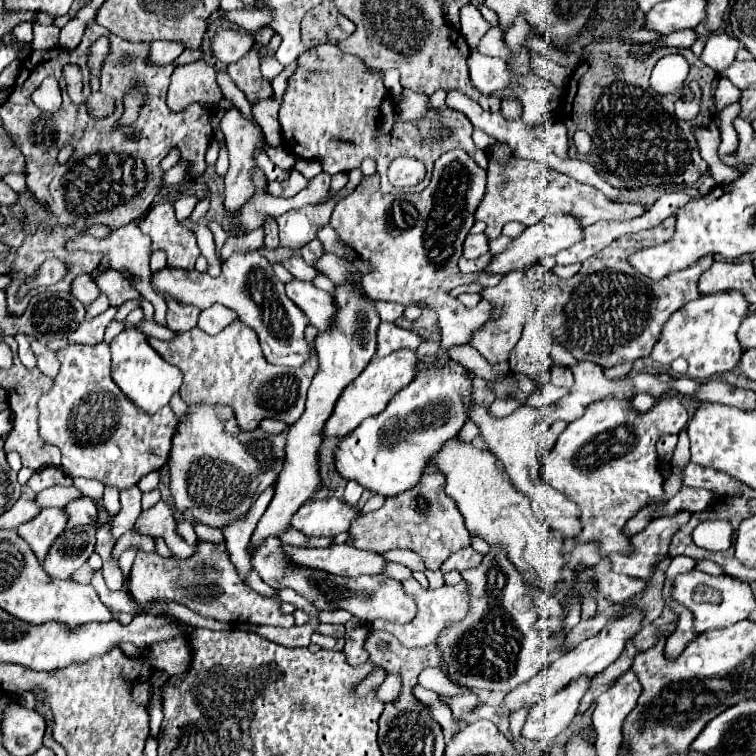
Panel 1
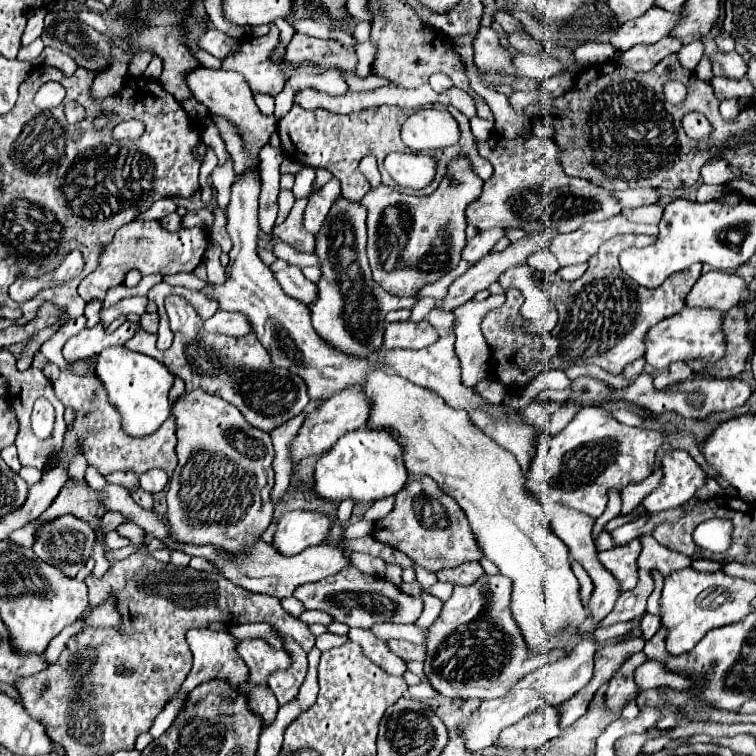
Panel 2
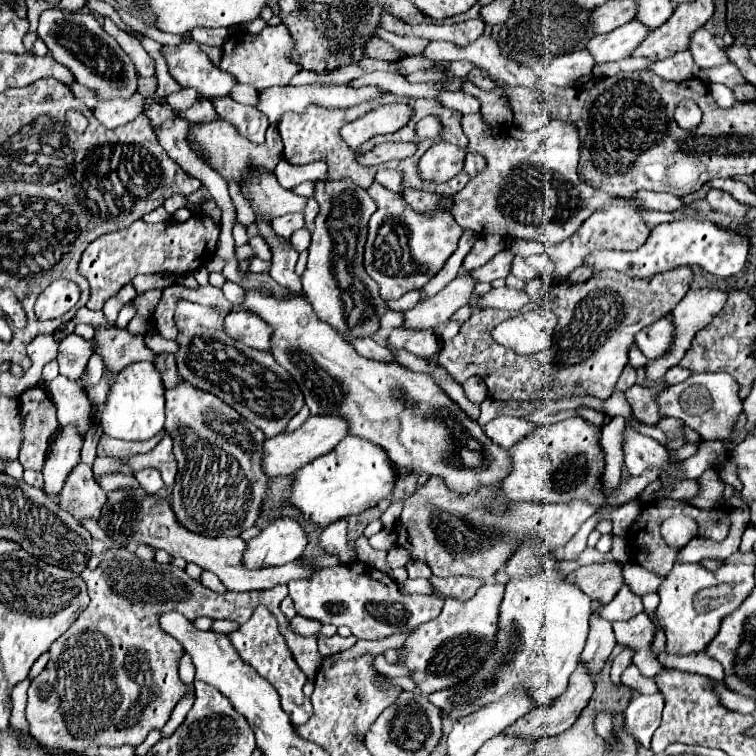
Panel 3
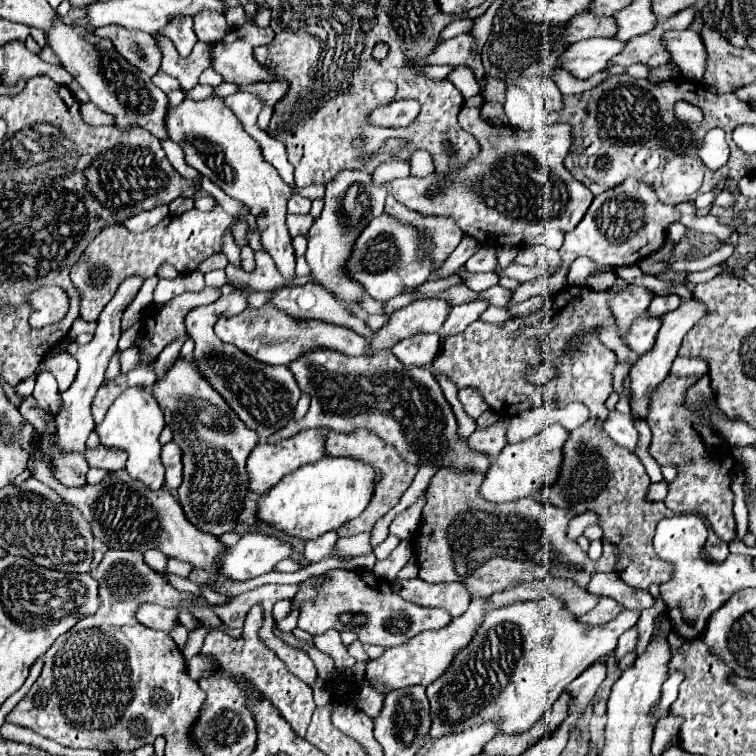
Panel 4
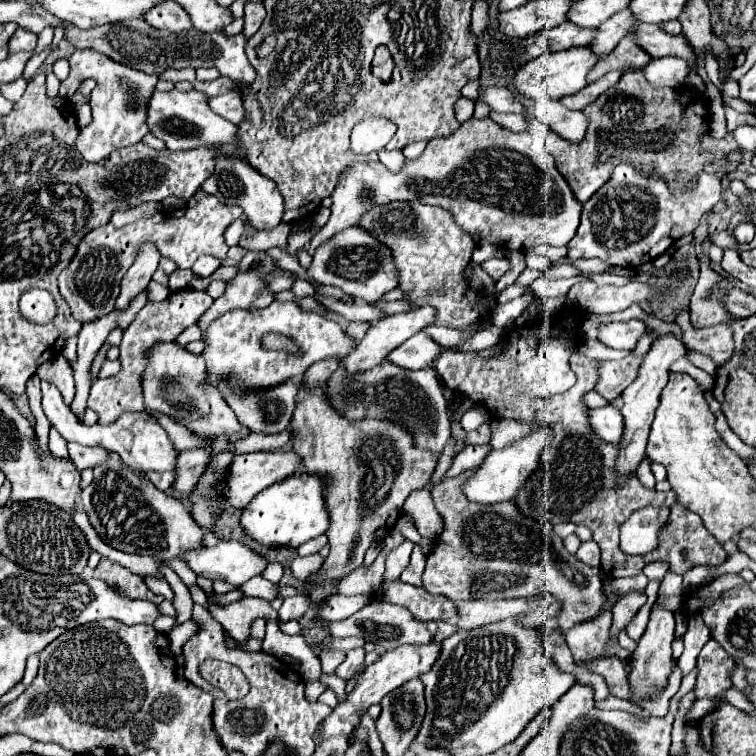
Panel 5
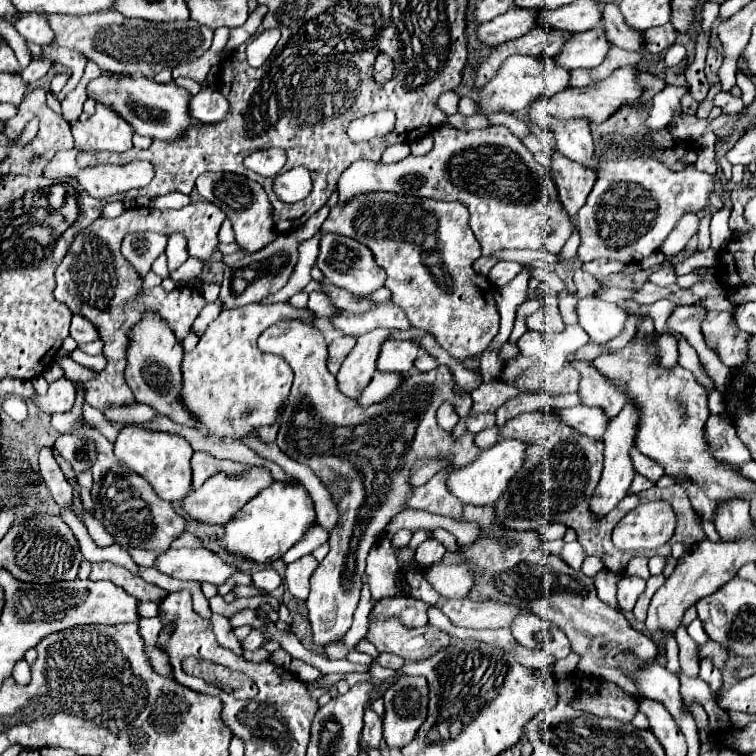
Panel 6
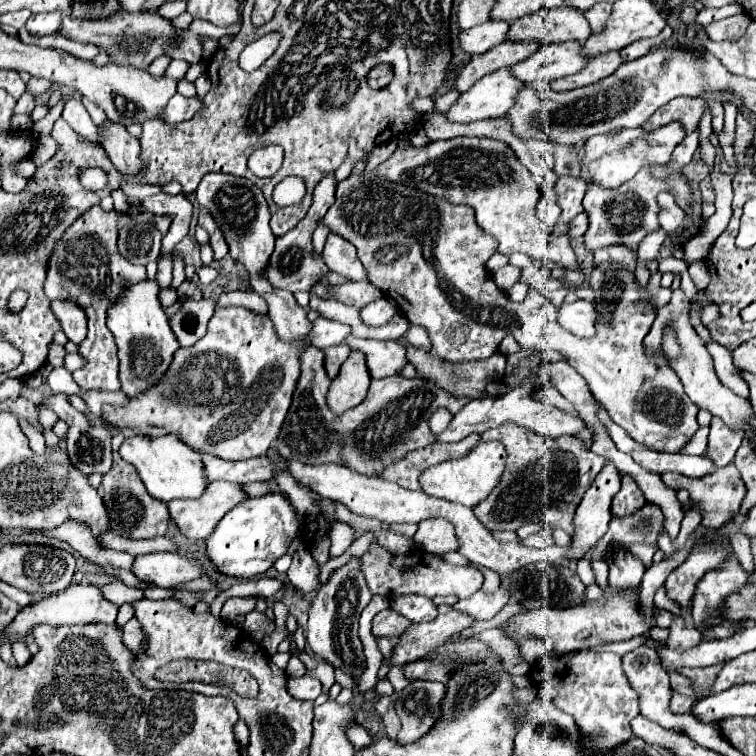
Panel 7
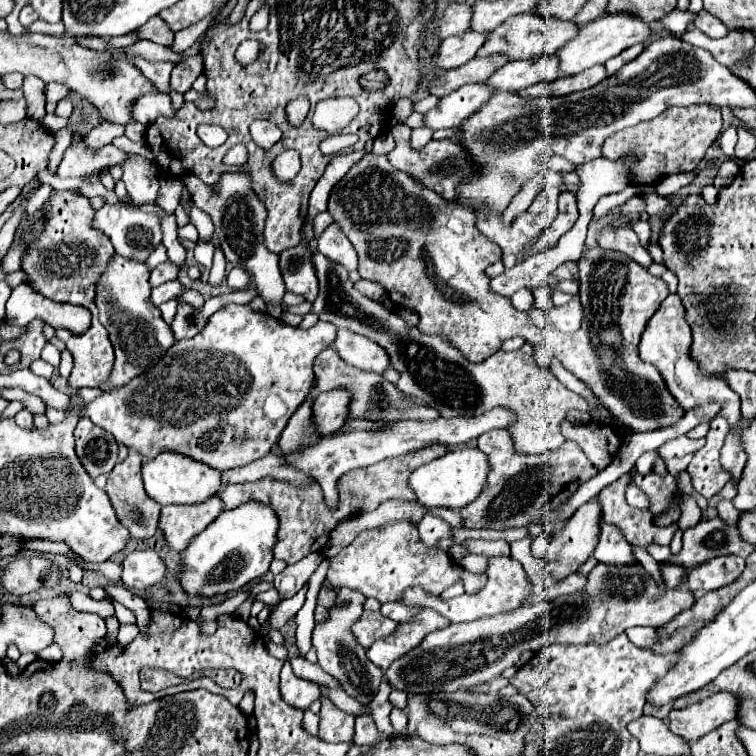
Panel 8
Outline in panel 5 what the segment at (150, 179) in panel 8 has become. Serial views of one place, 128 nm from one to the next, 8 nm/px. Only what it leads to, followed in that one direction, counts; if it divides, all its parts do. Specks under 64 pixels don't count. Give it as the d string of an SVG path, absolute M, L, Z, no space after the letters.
M74 50L70 56L70 76L84 76L96 80L96 88L90 94L92 122L80 130L76 148L88 162L98 162L110 152L136 144L148 134L148 98L152 96L158 76L148 76L140 70L114 62L112 58L96 50Z

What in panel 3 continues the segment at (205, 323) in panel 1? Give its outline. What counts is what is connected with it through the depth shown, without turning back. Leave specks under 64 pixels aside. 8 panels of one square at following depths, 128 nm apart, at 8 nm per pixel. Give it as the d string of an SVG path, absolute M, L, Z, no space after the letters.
M232 310L224 318L224 330L230 338L240 340L246 346L252 346L256 350L268 350L272 328L248 310Z

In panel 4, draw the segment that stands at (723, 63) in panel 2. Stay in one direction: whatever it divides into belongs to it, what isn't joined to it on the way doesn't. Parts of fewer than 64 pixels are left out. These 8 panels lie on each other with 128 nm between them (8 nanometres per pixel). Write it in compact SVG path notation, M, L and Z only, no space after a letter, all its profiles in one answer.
M696 28L680 30L680 32L668 32L664 34L664 44L668 52L672 54L674 64L678 64L688 80L702 80L704 66L708 60L708 52L704 46L704 40L700 38L700 32Z

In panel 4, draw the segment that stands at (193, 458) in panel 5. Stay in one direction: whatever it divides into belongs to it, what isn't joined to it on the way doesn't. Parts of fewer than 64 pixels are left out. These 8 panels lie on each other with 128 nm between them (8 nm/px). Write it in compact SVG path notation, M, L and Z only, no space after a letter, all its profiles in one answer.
M174 442L162 446L162 464L166 468L166 488L176 490L182 482L182 452Z

